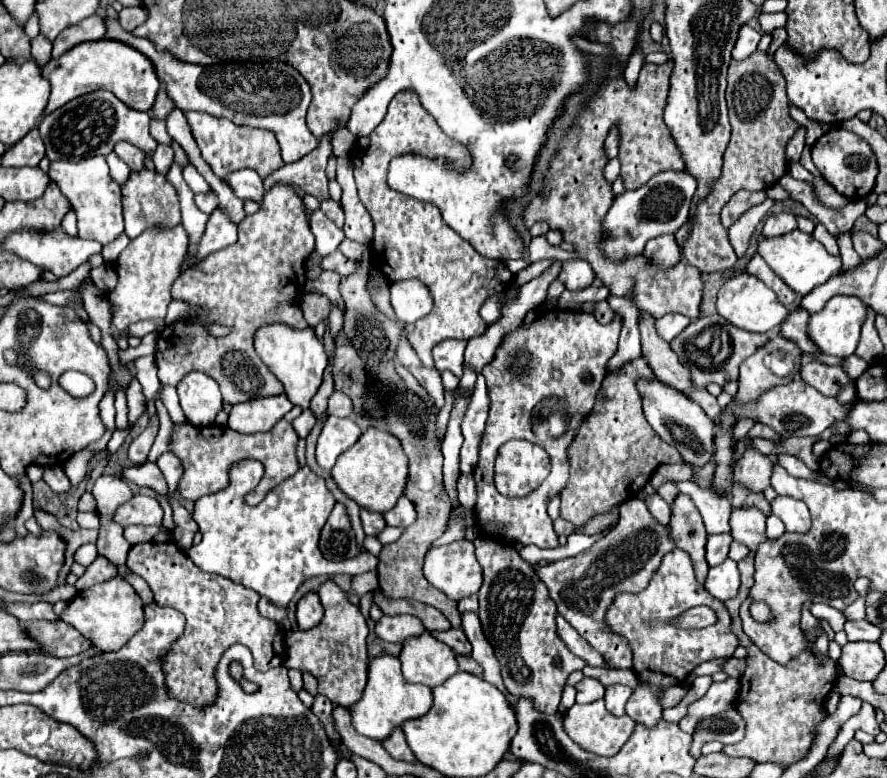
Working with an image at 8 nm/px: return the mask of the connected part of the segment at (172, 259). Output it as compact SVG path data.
M182 222L174 228L150 228L150 230L142 232L138 238L130 240L128 248L120 254L118 262L114 264L114 270L120 276L118 286L112 292L108 292L108 300L112 304L112 326L118 332L124 332L132 322L164 320L166 318L168 304L172 302L172 284L182 274L182 262L186 256L186 248L188 248L188 234L186 234Z

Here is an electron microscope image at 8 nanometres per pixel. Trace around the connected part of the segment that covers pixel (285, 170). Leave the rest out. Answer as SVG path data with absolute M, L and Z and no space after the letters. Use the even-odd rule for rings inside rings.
M332 132L324 134L320 138L320 144L316 150L306 154L300 162L286 164L274 174L270 174L264 180L266 190L272 188L276 182L288 182L290 186L296 186L298 190L316 196L318 200L332 200L328 194L328 178L326 178L326 162L332 156Z

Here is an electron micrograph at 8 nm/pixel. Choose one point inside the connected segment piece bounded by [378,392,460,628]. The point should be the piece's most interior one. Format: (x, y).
(400, 572)

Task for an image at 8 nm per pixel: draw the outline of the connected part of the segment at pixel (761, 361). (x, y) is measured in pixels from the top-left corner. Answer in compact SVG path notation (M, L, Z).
M776 332L762 348L758 348L748 360L742 362L740 366L740 376L738 376L738 392L736 396L732 398L738 406L744 406L744 404L750 404L750 402L756 402L764 392L768 392L770 388L774 386L780 386L780 384L786 384L790 382L790 376L783 378L772 374L770 372L770 363L772 350L788 350L794 354L796 358L796 370L798 370L798 364L800 364L800 348L796 344L792 344L790 340L786 340L780 332Z

